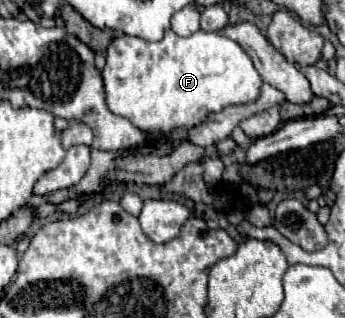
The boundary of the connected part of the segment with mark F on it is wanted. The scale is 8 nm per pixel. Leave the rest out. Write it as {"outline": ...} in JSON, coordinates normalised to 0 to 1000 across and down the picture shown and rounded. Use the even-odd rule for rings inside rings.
{"outline":[[[484,91],[478,116],[455,135],[351,110],[322,129],[304,179],[310,198],[293,236],[316,349],[374,374],[426,425],[461,425],[438,450],[368,462],[374,487],[490,487],[542,450],[542,412],[583,393],[612,355],[745,311],[762,261],[693,135],[641,104],[583,91],[554,116],[519,116]]]}

